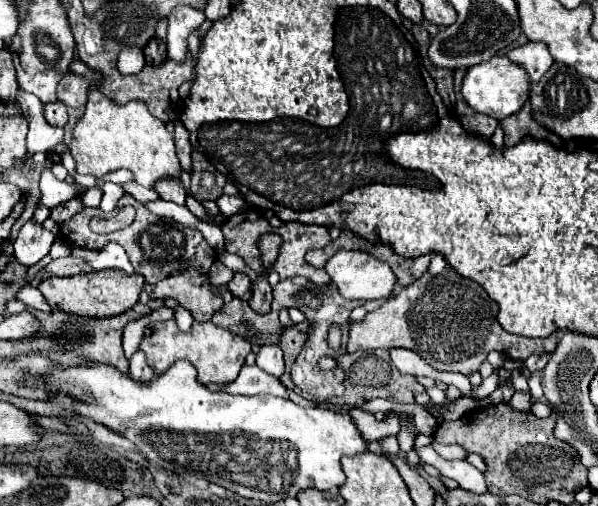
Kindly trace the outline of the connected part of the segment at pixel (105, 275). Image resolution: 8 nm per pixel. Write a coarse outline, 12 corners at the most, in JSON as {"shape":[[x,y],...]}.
{"shape":[[118,269],[38,283],[52,309],[112,317],[132,309],[144,277]]}

